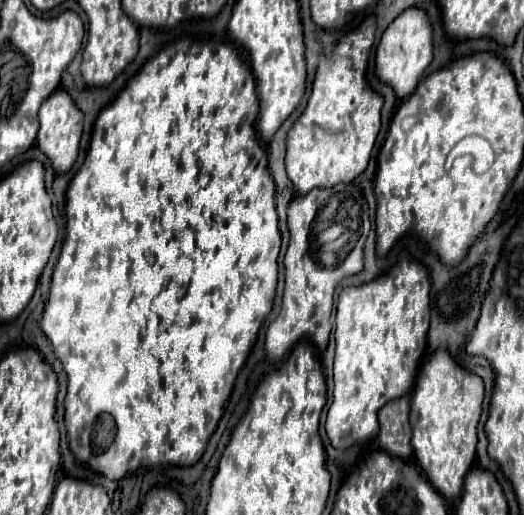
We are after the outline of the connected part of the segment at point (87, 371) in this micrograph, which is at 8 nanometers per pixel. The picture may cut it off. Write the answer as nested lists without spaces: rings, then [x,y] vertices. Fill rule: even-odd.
[[[179,38],[167,46],[163,46],[159,52],[155,52],[139,70],[139,74],[135,74],[135,78],[129,80],[129,84],[123,88],[123,92],[111,102],[111,106],[103,108],[95,120],[93,132],[91,132],[91,142],[89,142],[89,150],[85,156],[83,166],[79,168],[79,172],[75,174],[75,178],[69,184],[67,190],[67,204],[65,204],[65,216],[67,216],[67,224],[65,224],[65,240],[63,240],[63,248],[51,278],[51,292],[49,292],[49,300],[45,304],[45,312],[41,318],[41,328],[47,334],[47,338],[53,344],[53,350],[57,354],[57,358],[63,364],[63,370],[67,372],[69,378],[69,386],[67,386],[67,396],[65,396],[65,426],[67,426],[67,436],[69,436],[69,446],[73,450],[73,454],[87,462],[93,470],[109,476],[109,478],[123,478],[129,472],[135,472],[139,466],[151,466],[151,464],[177,464],[177,466],[193,466],[205,452],[209,436],[213,434],[213,430],[219,424],[219,418],[223,414],[223,404],[229,398],[237,372],[241,370],[251,346],[257,340],[257,332],[263,324],[263,320],[267,318],[267,314],[271,312],[271,304],[273,304],[273,296],[275,296],[275,288],[277,288],[277,256],[279,256],[279,248],[281,248],[281,234],[279,234],[279,224],[277,224],[277,212],[275,212],[275,184],[273,178],[269,174],[269,166],[267,166],[267,154],[259,144],[257,132],[255,132],[255,120],[257,120],[257,82],[255,76],[251,72],[251,68],[243,62],[241,54],[225,44],[225,42],[199,42],[199,40],[187,40],[187,38]],[[99,414],[111,414],[115,418],[115,426],[117,426],[117,434],[115,440],[103,448],[103,452],[95,452],[93,450],[93,424],[97,420]]]

